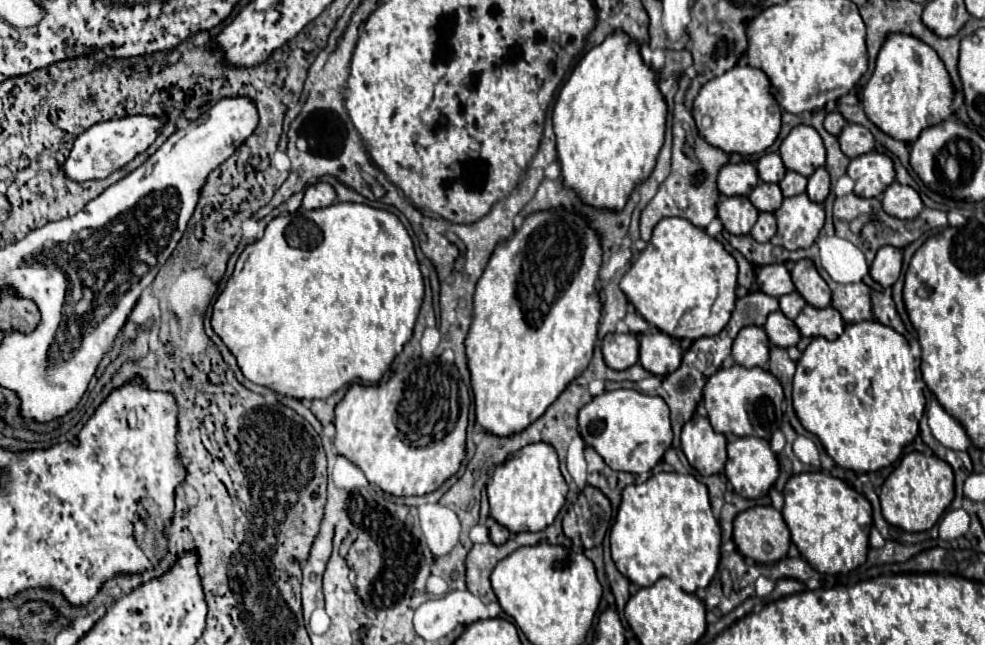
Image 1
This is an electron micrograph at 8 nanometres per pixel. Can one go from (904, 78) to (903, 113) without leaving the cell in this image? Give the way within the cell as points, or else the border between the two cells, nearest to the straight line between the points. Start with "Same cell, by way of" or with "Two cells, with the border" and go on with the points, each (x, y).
Same cell, by way of (897, 100)

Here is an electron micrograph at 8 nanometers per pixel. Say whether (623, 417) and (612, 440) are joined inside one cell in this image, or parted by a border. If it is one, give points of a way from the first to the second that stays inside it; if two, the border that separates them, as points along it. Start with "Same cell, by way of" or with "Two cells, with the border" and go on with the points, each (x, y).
Same cell, by way of (612, 427)

